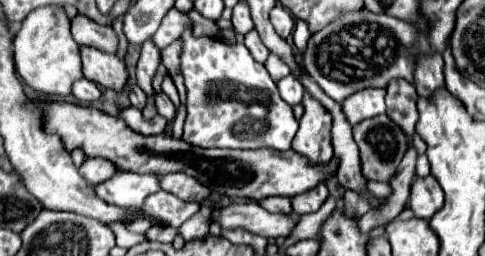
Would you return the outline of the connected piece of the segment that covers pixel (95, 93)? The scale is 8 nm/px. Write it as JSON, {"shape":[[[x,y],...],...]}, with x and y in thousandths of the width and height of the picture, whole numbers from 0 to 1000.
{"shape":[[[163,309],[151,324],[151,348],[146,348],[151,379],[167,402],[188,402],[188,395],[200,395],[208,379],[208,355],[200,348],[200,332],[184,309]]]}

